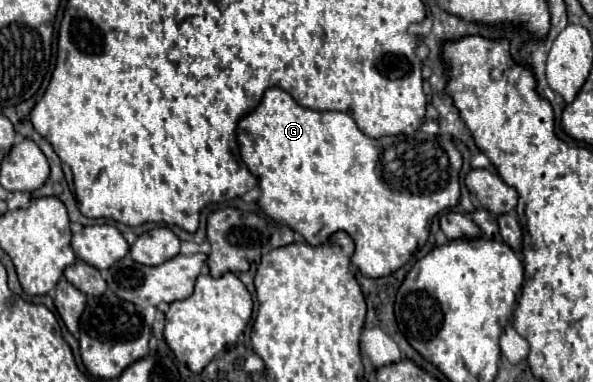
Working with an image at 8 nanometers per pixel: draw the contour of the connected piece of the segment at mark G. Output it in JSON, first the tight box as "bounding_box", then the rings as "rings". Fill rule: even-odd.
{"bounding_box":[238,88,462,278],"rings":[[[270,88],[270,90],[266,90],[264,98],[256,106],[256,110],[252,110],[248,116],[244,116],[244,120],[240,120],[240,124],[238,124],[238,144],[240,144],[240,154],[242,154],[244,164],[250,168],[252,174],[256,174],[260,178],[260,188],[262,188],[262,196],[258,200],[260,208],[270,218],[288,224],[296,234],[300,234],[312,246],[326,244],[330,240],[330,236],[334,236],[336,232],[346,232],[354,240],[354,244],[356,244],[356,250],[354,250],[354,256],[352,256],[352,264],[364,276],[368,276],[368,278],[388,276],[388,274],[396,272],[398,268],[402,268],[408,260],[412,260],[414,254],[416,254],[416,250],[426,244],[432,220],[440,212],[454,208],[458,204],[458,200],[460,200],[462,154],[460,154],[460,150],[454,146],[454,142],[448,136],[430,136],[430,134],[418,130],[412,136],[370,138],[364,132],[360,132],[360,128],[356,126],[356,122],[352,120],[352,116],[348,116],[346,112],[318,112],[318,110],[304,108],[288,92],[284,92],[282,88]]]}

